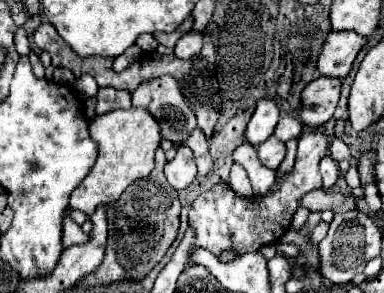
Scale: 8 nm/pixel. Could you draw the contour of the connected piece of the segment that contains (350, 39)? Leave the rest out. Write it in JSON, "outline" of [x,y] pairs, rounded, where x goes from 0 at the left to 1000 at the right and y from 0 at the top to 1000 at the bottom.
{"outline":[[[857,109],[826,205],[831,253],[857,266],[898,266],[951,143],[956,130],[924,109]]]}

